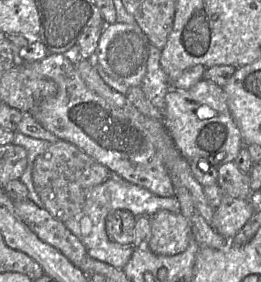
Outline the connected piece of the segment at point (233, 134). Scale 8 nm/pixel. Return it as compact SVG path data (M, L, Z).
M201 79L188 90L169 88L165 96L163 123L176 147L187 160L205 158L218 167L234 162L244 146L241 132L227 105L223 88L212 81Z

